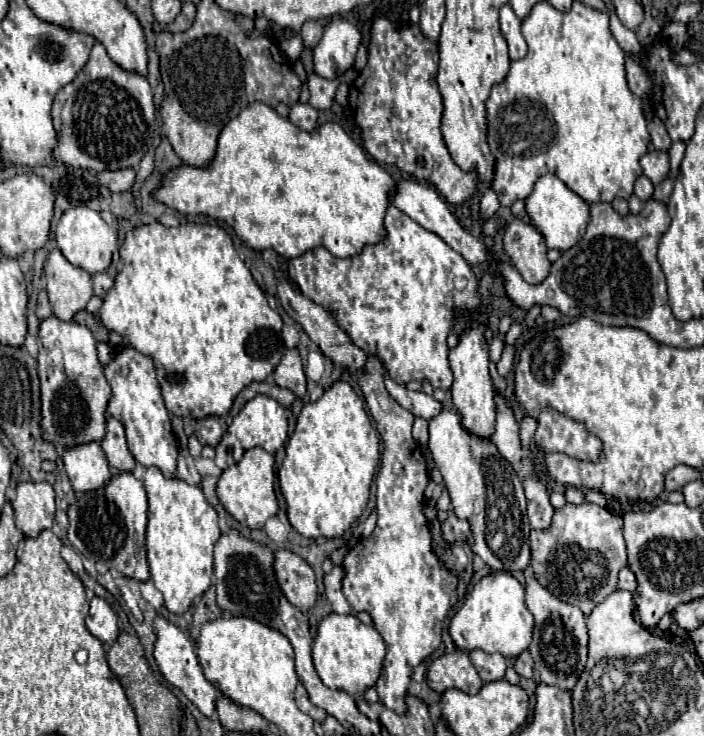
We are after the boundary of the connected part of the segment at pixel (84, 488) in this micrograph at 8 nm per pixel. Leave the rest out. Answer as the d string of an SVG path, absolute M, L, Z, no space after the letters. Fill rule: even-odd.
M86 444L84 448L74 448L64 452L62 456L66 474L70 478L70 484L76 492L92 492L108 486L112 480L112 472L108 466L108 460L104 456L104 450L100 444Z

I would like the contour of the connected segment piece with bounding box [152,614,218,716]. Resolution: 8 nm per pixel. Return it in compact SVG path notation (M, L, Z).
M156 616L152 620L152 628L154 628L154 634L156 634L156 642L154 642L154 658L156 658L156 664L158 664L158 670L162 672L162 676L172 684L176 686L178 690L182 690L182 694L204 714L204 716L212 716L214 714L214 704L216 704L216 698L218 698L218 692L216 688L204 678L204 672L202 672L202 666L196 658L196 648L192 644L192 640L182 632L178 630L174 624L170 624L164 616Z

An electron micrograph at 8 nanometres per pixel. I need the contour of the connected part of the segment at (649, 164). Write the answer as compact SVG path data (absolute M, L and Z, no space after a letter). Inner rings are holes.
M646 152L642 158L640 158L640 166L644 170L644 176L650 178L652 184L658 184L666 178L668 170L670 170L670 164L668 164L668 154L666 152Z

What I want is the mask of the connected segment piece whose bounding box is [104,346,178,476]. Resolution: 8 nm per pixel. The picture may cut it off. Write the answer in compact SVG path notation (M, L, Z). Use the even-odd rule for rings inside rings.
M124 346L114 354L110 364L104 368L106 380L112 388L112 398L108 402L108 414L122 422L126 428L126 440L132 456L142 466L156 466L164 476L174 476L176 472L176 452L178 444L172 434L170 414L164 406L160 394L160 384L156 380L156 366L150 356L140 354L132 346Z

